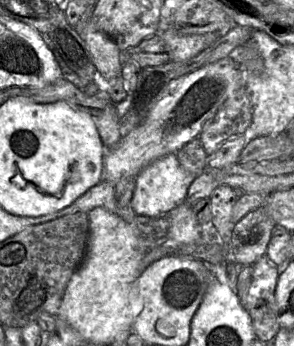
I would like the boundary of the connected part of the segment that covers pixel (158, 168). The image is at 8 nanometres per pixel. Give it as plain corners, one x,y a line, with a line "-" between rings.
176,154
161,157
143,168
135,178
131,206
141,216
155,218
168,215
186,201
188,189
196,177
183,168

